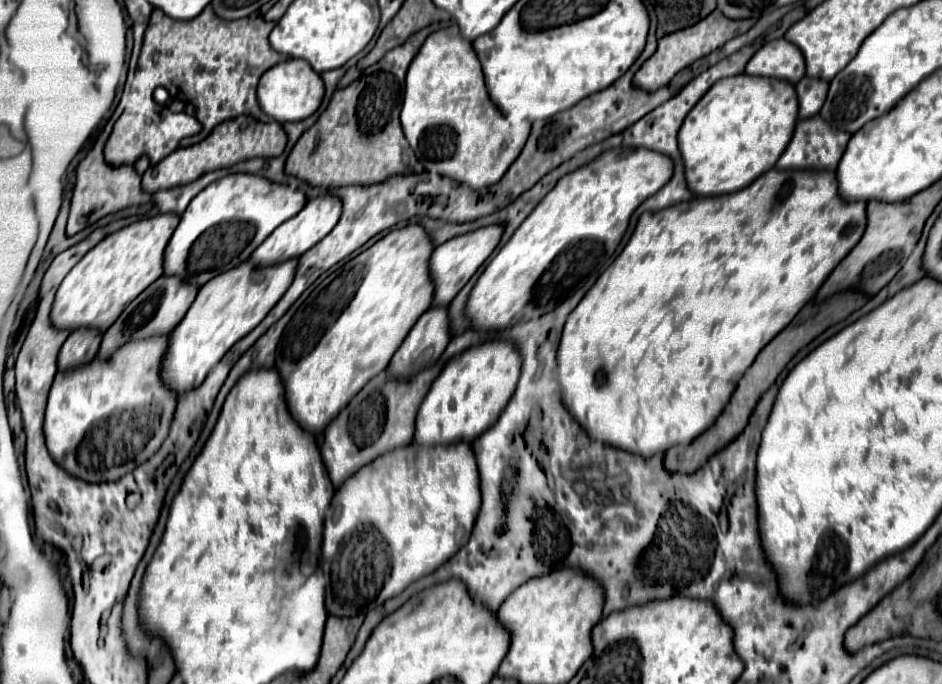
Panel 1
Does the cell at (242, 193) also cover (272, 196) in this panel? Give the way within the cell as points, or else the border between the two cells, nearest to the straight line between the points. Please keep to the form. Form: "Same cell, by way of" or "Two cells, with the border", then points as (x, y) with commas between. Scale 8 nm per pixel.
Same cell, by way of (255, 207)

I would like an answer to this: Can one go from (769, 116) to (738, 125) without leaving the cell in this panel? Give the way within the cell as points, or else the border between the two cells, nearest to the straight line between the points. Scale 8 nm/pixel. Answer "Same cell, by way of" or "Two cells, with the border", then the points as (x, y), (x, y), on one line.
Same cell, by way of (765, 118)

